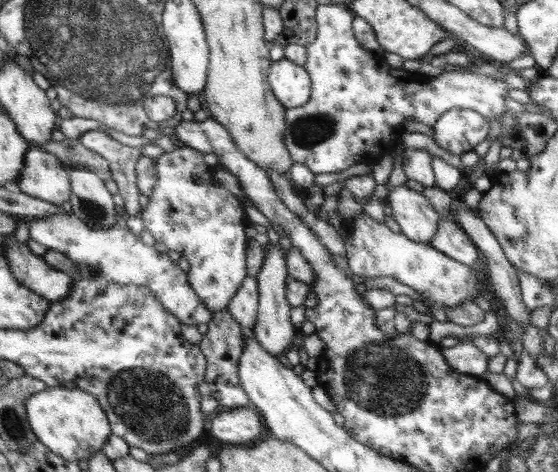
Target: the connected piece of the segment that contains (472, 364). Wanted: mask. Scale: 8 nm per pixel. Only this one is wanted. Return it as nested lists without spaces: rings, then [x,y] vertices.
[[[464,339],[450,348],[441,348],[448,364],[464,376],[481,376],[486,372],[489,357],[478,350],[474,339]]]

